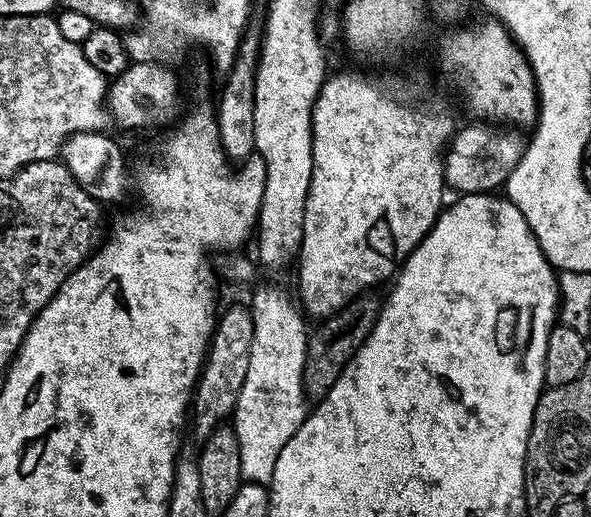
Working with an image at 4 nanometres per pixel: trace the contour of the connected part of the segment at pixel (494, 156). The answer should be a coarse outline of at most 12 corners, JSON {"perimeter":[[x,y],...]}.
{"perimeter":[[461,125],[444,152],[457,195],[499,191],[525,152],[515,129]]}

